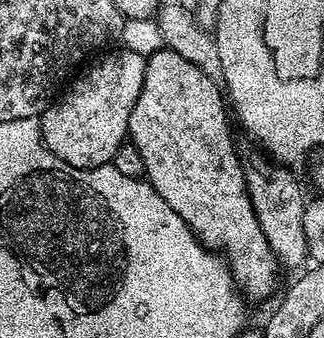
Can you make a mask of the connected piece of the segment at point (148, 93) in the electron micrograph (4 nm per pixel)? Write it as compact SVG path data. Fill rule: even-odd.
M163 46L160 49L160 52L146 57L145 82L137 98L137 106L133 106L133 114L129 118L130 143L137 146L141 162L145 162L147 183L157 190L157 194L161 194L161 198L165 198L165 202L169 202L175 213L181 214L189 230L203 243L204 248L222 253L242 295L248 301L263 300L275 292L281 263L262 232L251 205L244 176L245 164L239 161L235 153L235 140L231 137L232 121L229 119L229 104L224 89L213 78L209 78L205 70L181 58L181 54L172 48Z

